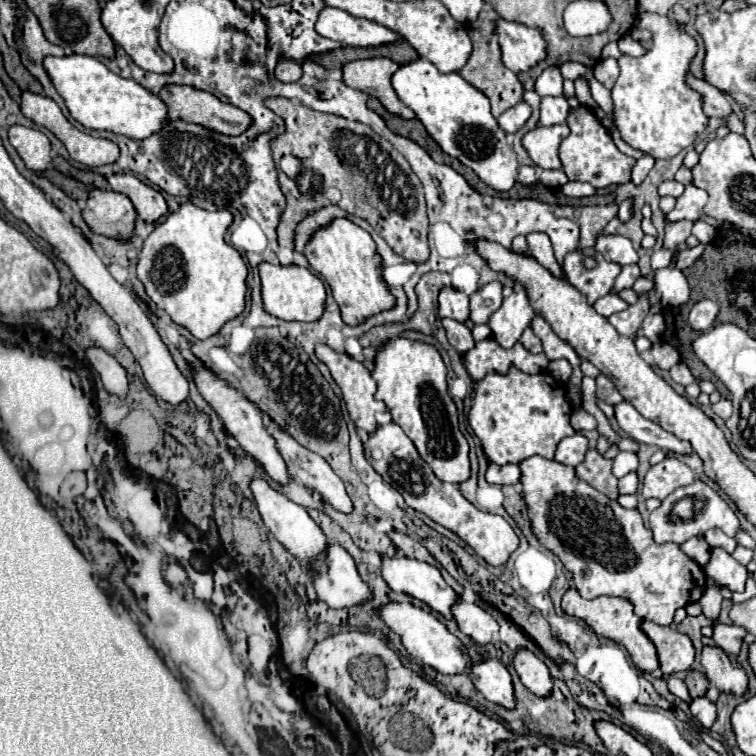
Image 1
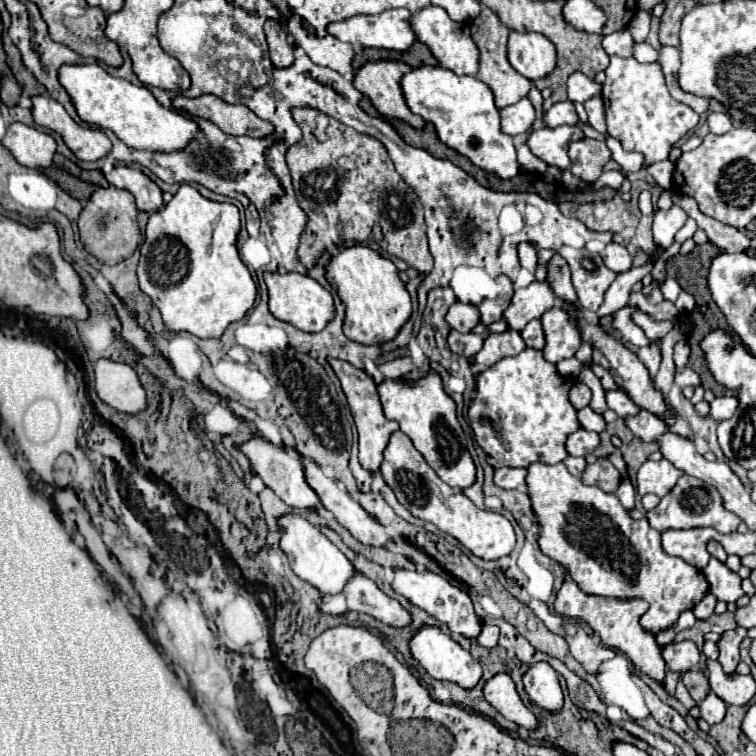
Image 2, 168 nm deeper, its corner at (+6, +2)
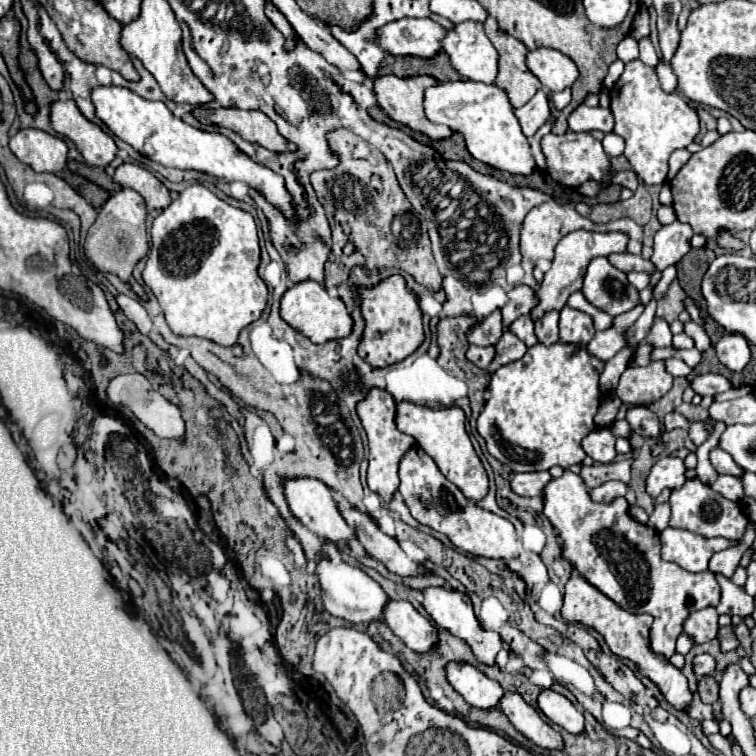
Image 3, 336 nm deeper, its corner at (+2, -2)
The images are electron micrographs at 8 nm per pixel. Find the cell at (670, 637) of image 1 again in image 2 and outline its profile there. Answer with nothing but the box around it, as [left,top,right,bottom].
[662,641,700,673]

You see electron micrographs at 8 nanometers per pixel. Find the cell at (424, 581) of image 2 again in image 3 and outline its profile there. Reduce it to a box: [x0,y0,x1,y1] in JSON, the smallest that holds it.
[422,587,502,665]

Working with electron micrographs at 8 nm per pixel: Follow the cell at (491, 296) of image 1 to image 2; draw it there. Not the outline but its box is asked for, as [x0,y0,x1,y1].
[476,275,514,325]

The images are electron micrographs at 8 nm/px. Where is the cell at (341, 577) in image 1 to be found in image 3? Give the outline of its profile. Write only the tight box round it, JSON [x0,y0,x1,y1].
[384,601,438,653]

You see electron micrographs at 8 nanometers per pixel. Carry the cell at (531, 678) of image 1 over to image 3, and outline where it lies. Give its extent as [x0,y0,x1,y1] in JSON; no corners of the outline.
[538,689,584,735]

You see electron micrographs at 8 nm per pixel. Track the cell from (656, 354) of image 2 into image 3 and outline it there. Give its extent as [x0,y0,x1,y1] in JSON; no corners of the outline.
[616,361,672,403]

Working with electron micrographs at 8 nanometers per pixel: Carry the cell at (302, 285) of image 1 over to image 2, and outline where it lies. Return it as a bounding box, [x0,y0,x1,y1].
[264,271,334,333]

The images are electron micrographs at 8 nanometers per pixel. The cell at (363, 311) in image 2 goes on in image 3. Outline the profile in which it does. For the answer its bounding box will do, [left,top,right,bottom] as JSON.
[358,275,424,369]

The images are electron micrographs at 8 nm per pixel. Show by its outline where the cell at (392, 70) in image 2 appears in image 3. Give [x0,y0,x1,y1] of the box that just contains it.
[374,75,454,139]

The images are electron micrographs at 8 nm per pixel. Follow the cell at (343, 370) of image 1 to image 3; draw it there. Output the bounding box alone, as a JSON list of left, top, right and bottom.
[358,389,412,503]

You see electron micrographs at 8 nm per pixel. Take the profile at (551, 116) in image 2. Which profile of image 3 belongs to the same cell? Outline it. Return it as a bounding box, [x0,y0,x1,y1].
[568,105,614,133]

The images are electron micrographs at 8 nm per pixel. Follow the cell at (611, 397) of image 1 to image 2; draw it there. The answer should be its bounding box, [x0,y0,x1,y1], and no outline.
[606,391,640,417]

